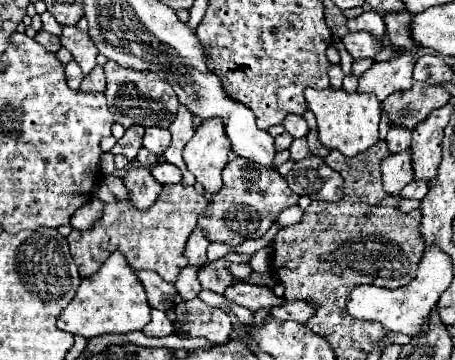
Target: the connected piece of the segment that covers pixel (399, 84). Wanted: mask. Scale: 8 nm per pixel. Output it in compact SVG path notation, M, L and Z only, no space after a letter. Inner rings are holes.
M401 54L389 62L375 62L365 74L361 74L357 92L375 94L377 100L383 102L389 94L407 90L411 86L413 66L415 58L409 54Z

